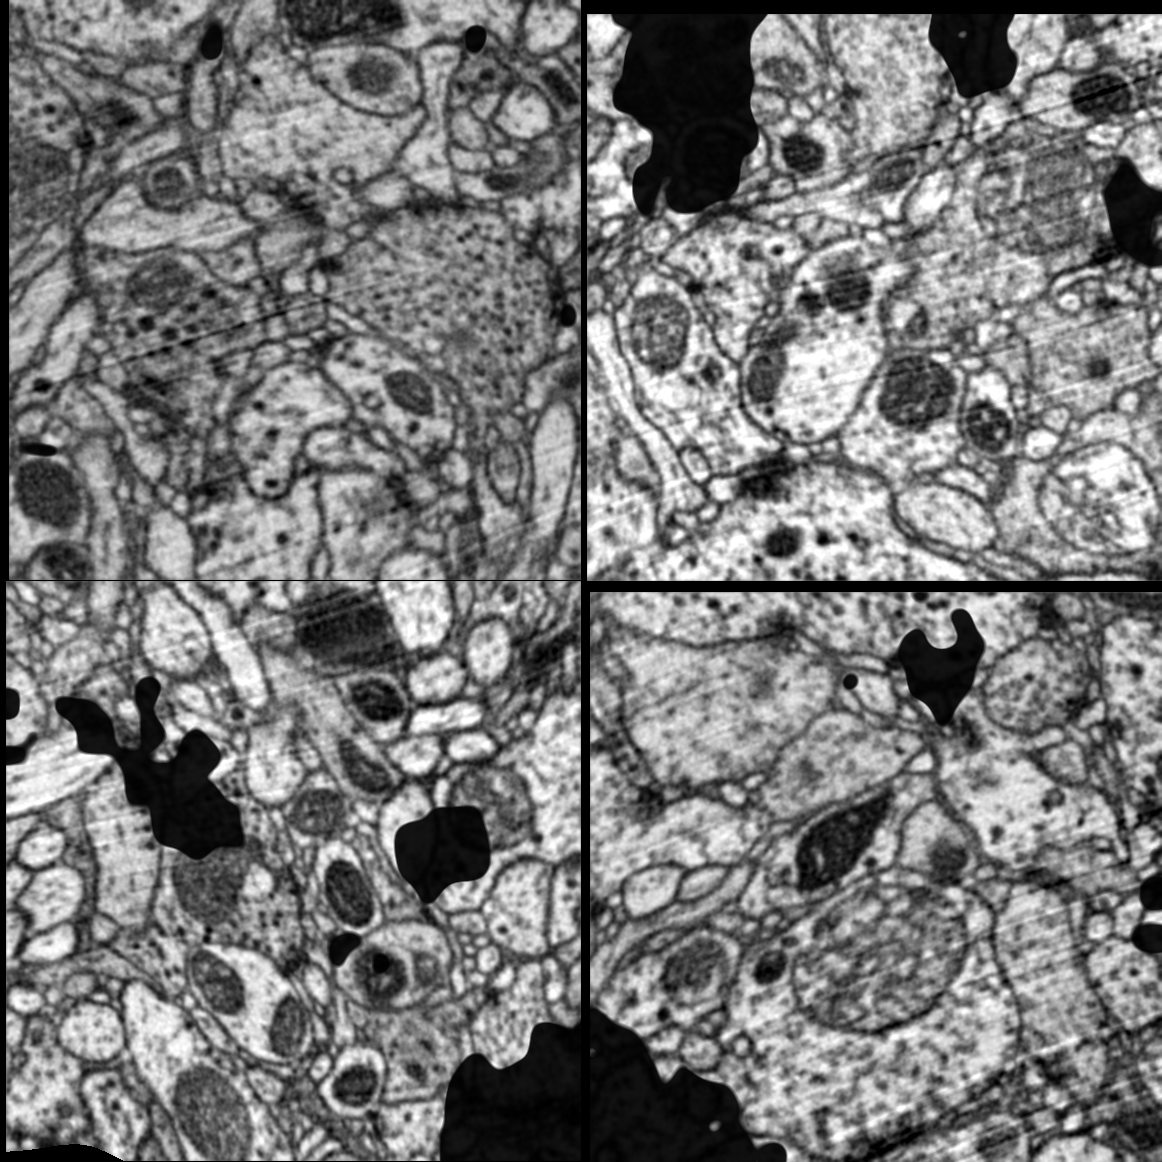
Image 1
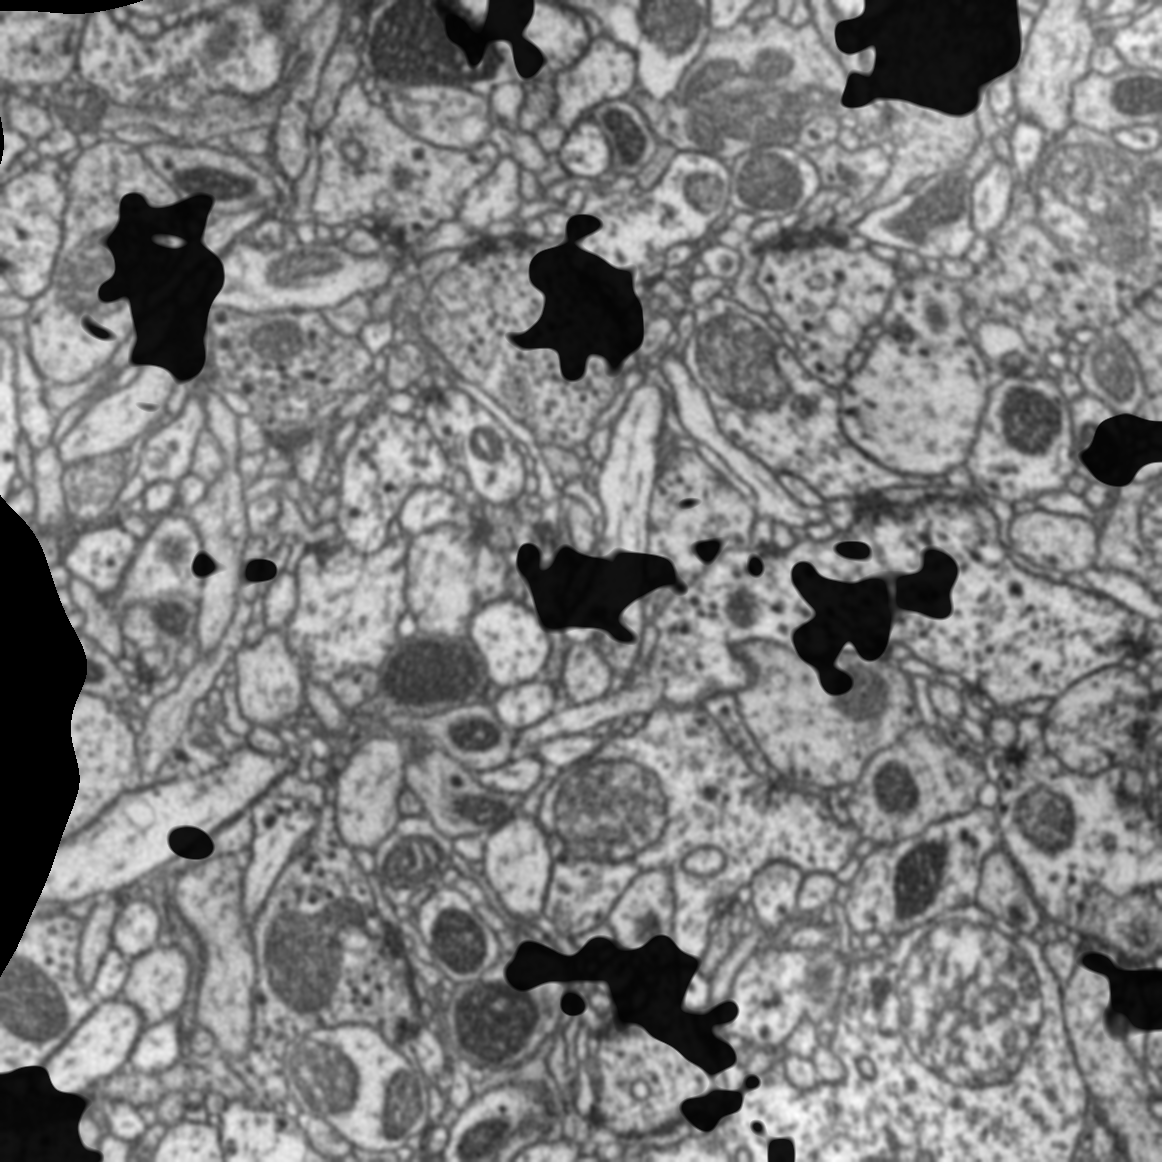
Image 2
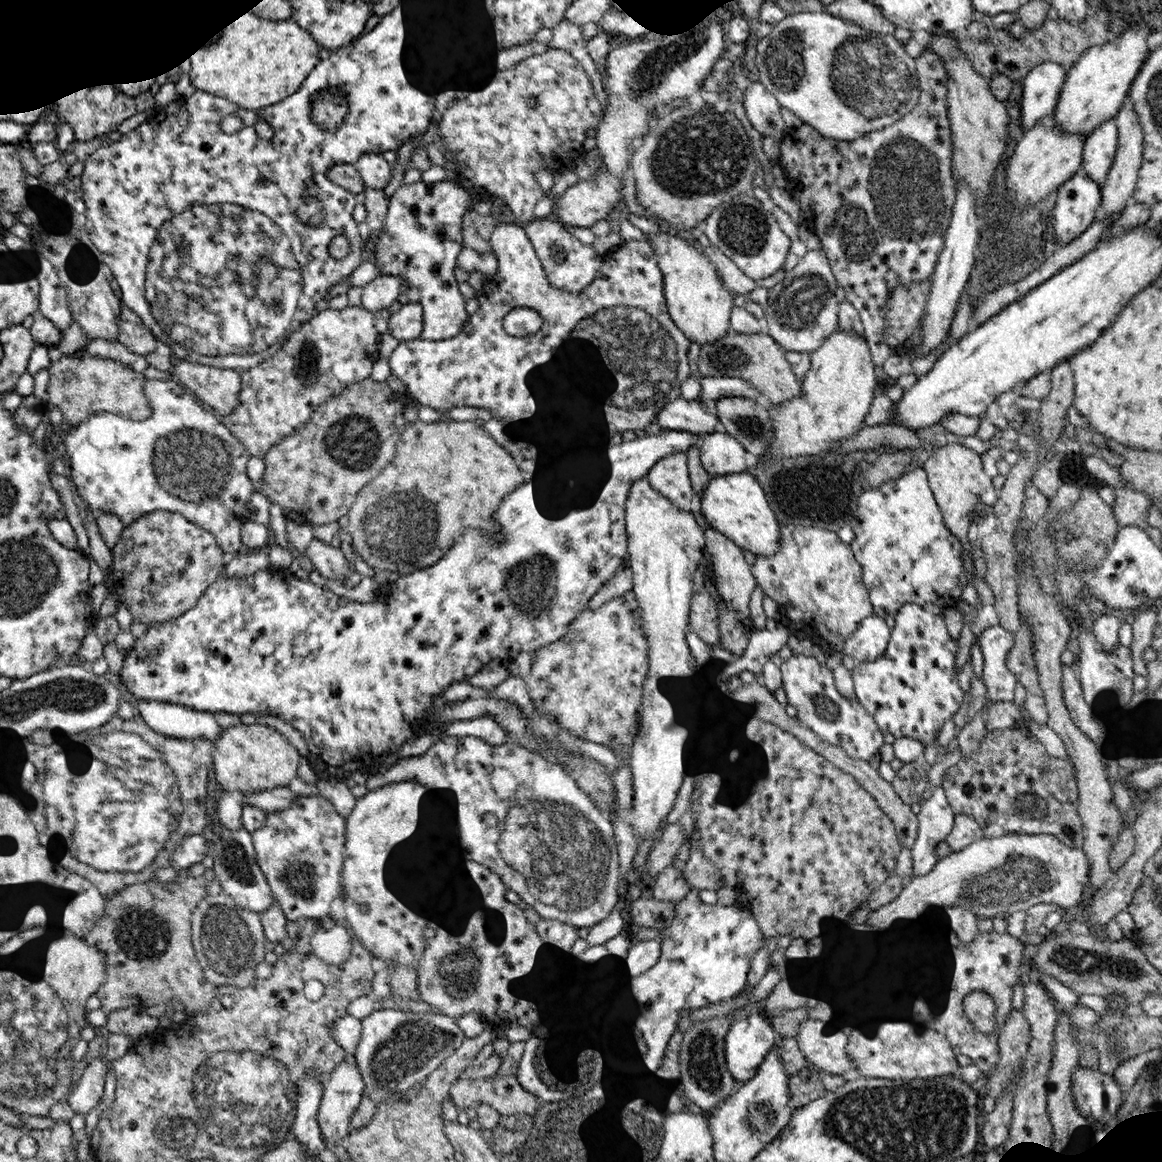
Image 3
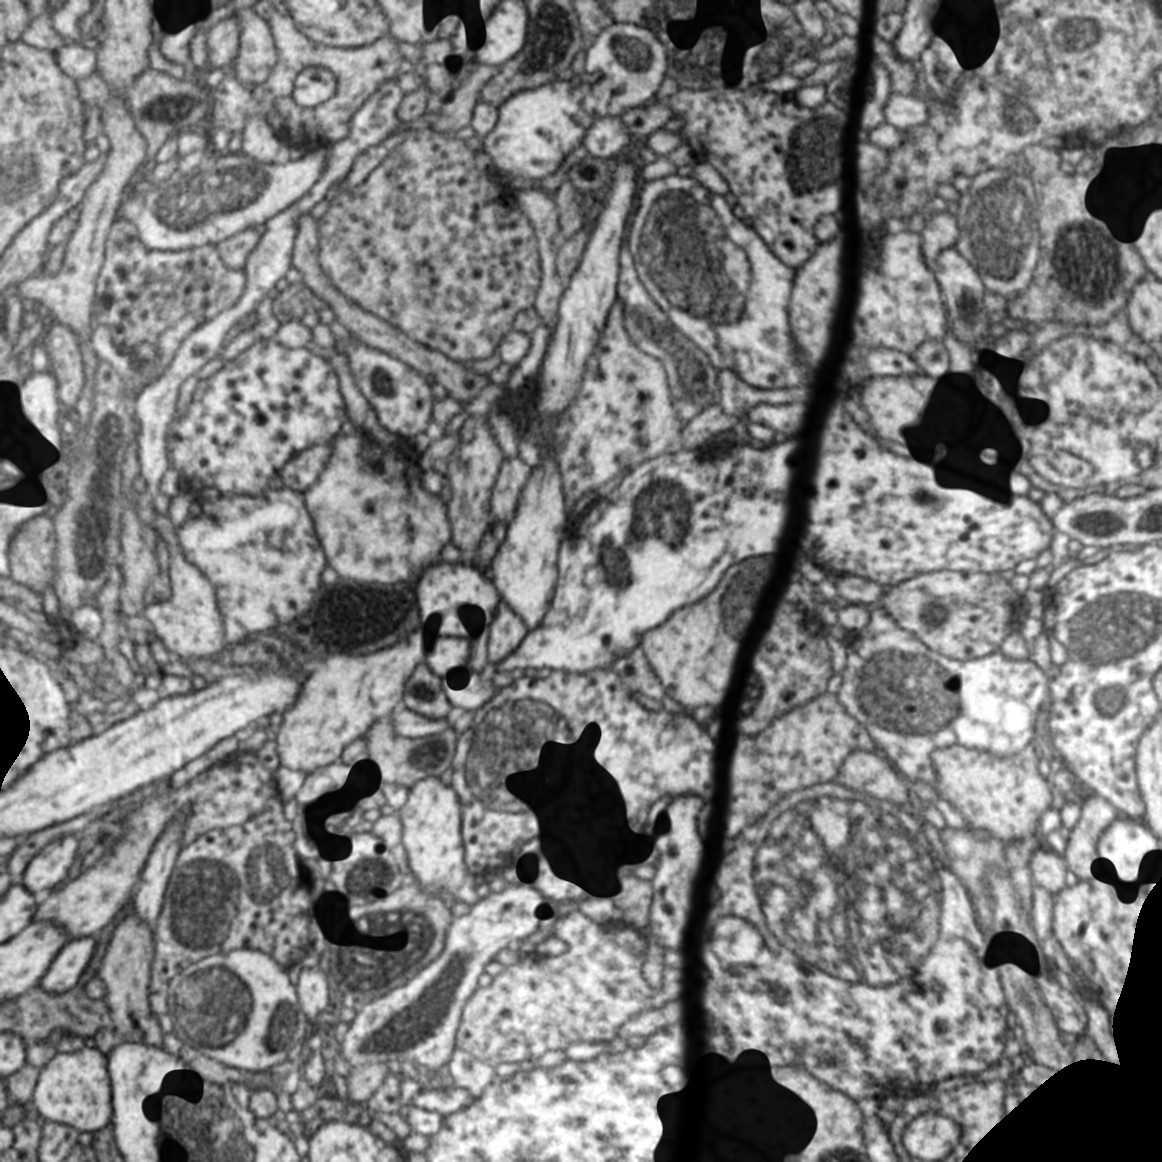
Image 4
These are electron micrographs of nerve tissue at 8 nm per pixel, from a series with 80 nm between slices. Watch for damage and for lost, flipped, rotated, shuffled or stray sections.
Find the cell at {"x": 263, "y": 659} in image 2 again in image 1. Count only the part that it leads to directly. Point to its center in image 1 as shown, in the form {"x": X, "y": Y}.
{"x": 175, "y": 640}

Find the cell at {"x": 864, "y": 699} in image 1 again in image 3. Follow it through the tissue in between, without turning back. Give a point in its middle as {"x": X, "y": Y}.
{"x": 329, "y": 560}

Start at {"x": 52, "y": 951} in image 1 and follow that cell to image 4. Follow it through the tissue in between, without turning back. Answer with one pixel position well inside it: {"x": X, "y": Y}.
{"x": 72, "y": 960}

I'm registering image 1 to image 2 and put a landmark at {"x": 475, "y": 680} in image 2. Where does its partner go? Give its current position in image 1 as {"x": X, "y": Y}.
{"x": 386, "y": 645}

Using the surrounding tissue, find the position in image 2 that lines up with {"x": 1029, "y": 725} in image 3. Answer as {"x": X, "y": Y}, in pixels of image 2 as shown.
{"x": 258, "y": 419}

